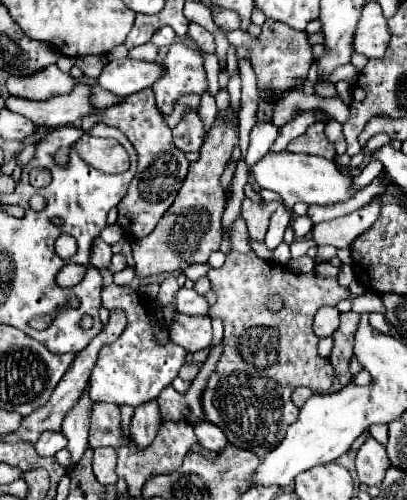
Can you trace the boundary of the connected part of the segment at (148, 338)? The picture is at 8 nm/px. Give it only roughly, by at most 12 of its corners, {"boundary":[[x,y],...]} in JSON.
{"boundary":[[105,286],[123,334],[103,346],[89,398],[117,406],[155,400],[187,350],[153,340],[147,302]]}

